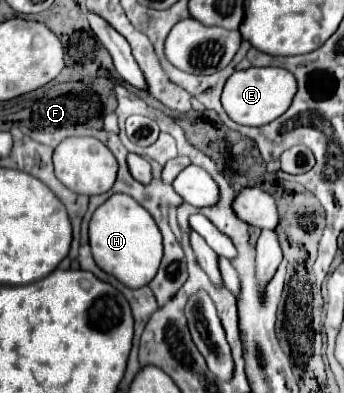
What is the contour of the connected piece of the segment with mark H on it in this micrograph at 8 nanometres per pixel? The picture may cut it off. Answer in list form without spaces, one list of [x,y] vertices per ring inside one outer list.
[[[113,194],[95,210],[89,224],[89,244],[97,266],[129,288],[149,284],[163,258],[161,232],[153,216],[127,194]]]

